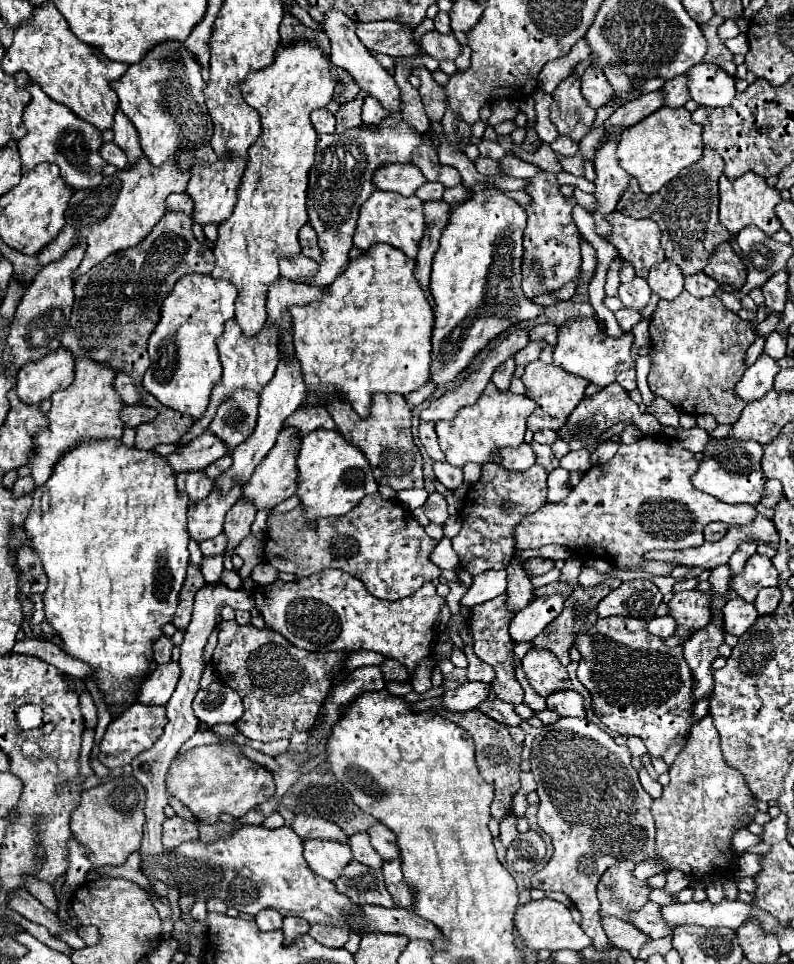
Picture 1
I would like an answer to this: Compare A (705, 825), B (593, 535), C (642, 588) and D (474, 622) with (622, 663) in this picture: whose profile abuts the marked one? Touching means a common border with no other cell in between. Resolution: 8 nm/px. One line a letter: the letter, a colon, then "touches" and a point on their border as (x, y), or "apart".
A: touches (687, 734)
B: apart
C: touches (624, 615)
D: apart

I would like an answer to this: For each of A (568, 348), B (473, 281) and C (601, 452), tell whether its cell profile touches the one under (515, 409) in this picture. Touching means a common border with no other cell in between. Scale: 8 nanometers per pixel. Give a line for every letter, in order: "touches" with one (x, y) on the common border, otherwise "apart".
A: apart
B: apart
C: apart

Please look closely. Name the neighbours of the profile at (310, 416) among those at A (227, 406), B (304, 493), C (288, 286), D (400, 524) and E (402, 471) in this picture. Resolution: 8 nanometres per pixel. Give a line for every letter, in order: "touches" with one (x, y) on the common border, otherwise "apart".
A: apart
B: touches (317, 428)
C: apart
D: apart
E: touches (330, 416)

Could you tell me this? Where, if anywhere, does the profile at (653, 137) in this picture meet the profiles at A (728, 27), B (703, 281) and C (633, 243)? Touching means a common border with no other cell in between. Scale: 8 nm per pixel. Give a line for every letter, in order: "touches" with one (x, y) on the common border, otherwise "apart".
A: apart
B: apart
C: apart

